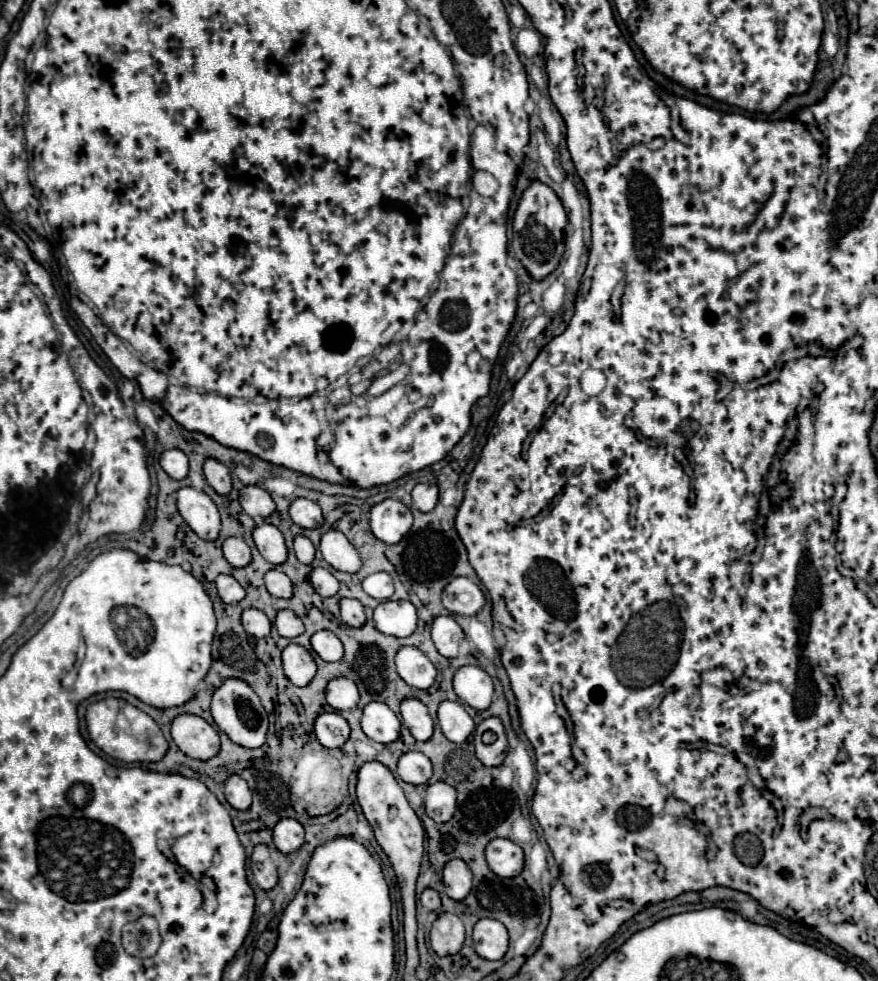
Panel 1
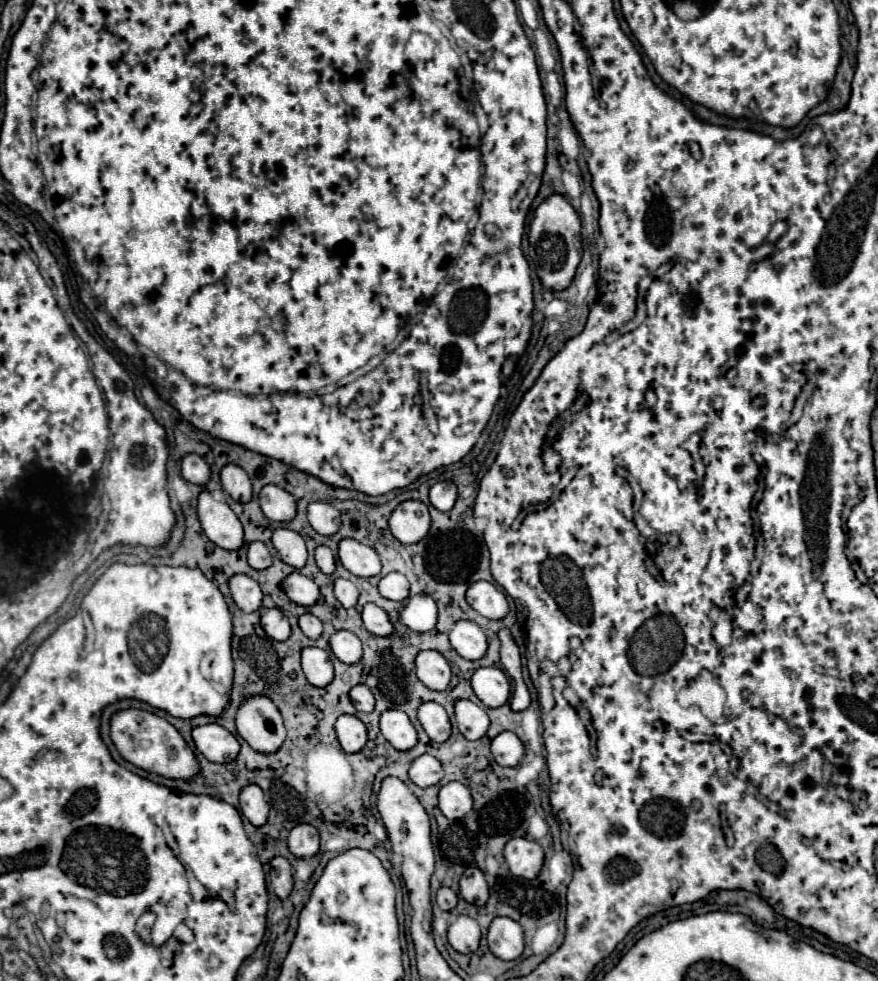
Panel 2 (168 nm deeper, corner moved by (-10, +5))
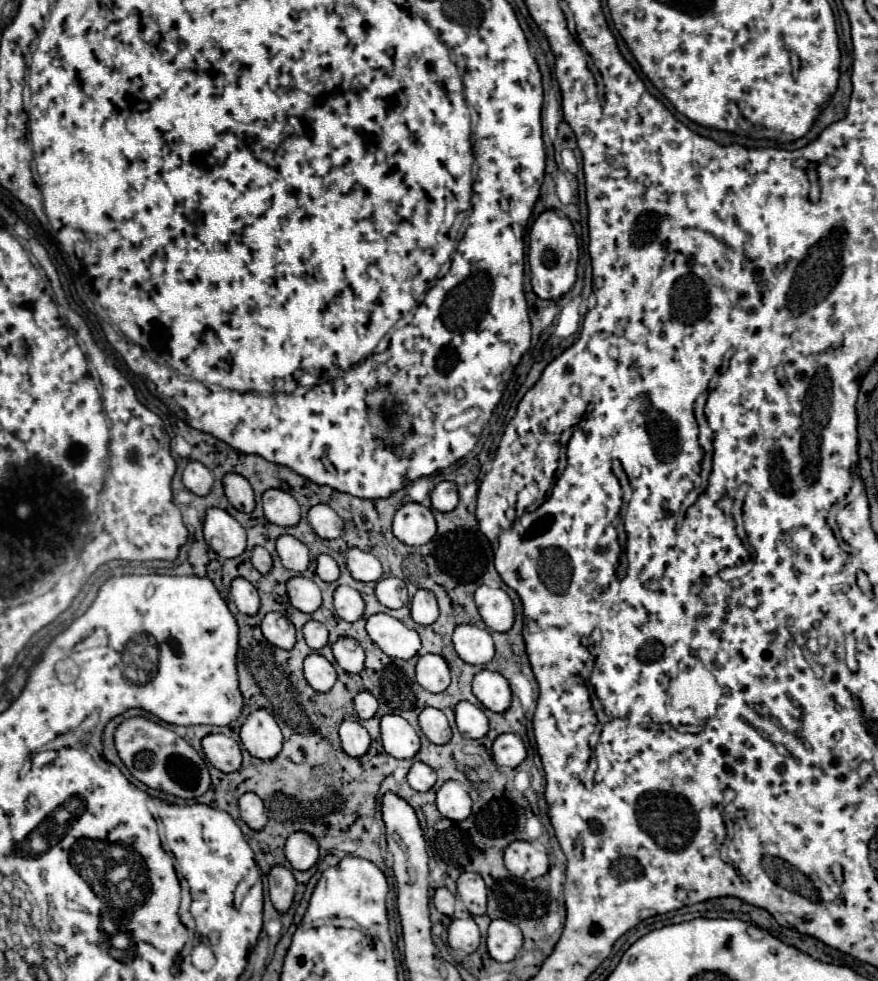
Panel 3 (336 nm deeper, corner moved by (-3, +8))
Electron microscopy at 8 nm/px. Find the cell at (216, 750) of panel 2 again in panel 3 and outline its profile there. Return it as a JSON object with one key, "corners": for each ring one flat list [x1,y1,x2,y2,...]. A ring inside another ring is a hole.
{"corners":[[220,733,218,735,206,735,202,739,202,749,204,749,208,761,224,773,238,771,242,765,240,745,232,737,226,737]]}

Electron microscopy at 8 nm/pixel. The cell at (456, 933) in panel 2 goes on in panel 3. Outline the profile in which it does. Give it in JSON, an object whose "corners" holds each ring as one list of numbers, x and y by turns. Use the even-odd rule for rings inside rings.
{"corners":[[472,917,466,919,454,919,450,929,448,929,448,945,462,953,462,955,470,955,478,949,480,945,480,929,474,923]]}

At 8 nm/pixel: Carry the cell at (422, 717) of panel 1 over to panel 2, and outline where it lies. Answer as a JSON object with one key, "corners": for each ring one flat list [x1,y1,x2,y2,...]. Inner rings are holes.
{"corners":[[423,702,417,710,423,730,435,742,445,742,451,736,451,722,443,706,437,702]]}

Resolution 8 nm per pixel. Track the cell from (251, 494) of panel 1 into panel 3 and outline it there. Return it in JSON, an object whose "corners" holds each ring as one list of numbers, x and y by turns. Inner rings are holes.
{"corners":[[266,491,262,495,264,515,270,523,280,527,294,527,300,523,300,505,286,491]]}

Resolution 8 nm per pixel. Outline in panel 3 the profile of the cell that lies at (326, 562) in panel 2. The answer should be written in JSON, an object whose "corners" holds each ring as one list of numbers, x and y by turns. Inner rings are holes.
{"corners":[[320,555,316,563,318,563,318,565,316,565,316,573,318,573,318,577,320,577,322,581,332,583,332,581,336,581,336,579,340,577,340,569,338,569,338,565,336,565,336,561,334,561,332,557]]}

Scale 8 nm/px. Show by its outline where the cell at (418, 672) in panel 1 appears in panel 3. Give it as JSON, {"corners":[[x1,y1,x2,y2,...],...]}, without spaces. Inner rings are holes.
{"corners":[[422,655,416,665,416,681,430,693,442,693,450,685,450,671,440,655]]}

